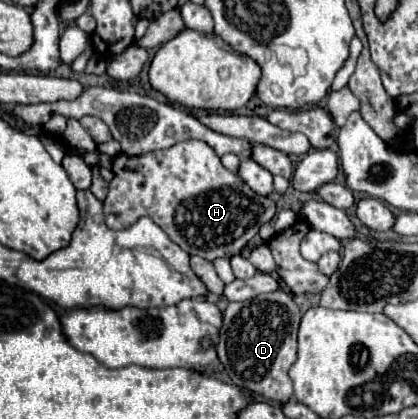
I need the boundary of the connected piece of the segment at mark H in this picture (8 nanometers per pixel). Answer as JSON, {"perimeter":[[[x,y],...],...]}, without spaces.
{"perimeter":[[[200,140],[180,142],[166,150],[154,150],[140,156],[118,154],[112,160],[114,178],[108,186],[108,196],[104,200],[106,224],[112,230],[122,230],[132,226],[138,218],[150,216],[182,250],[190,256],[202,256],[210,262],[216,258],[232,258],[242,246],[246,246],[260,230],[262,224],[270,222],[276,216],[276,204],[268,196],[256,194],[238,174],[226,170],[220,162],[220,156]]]}

